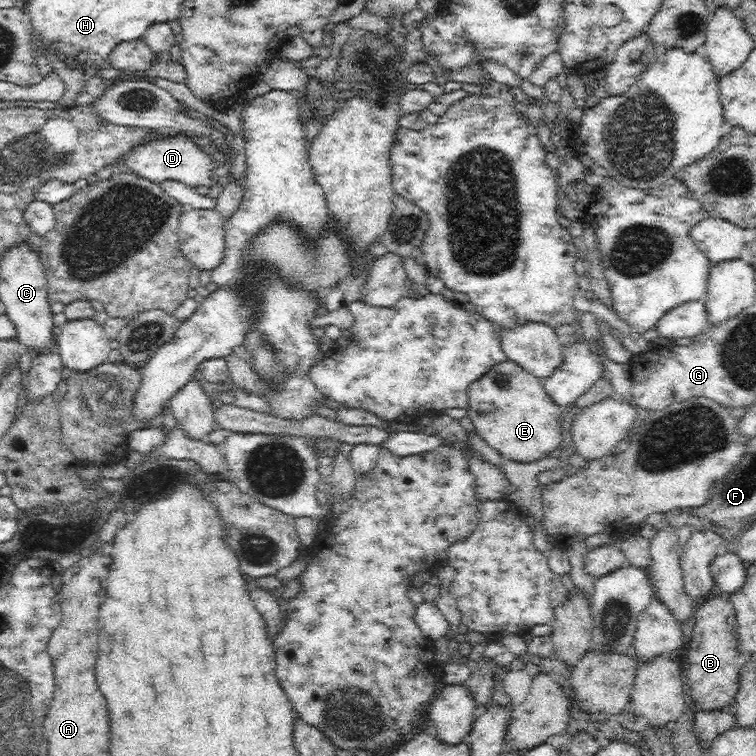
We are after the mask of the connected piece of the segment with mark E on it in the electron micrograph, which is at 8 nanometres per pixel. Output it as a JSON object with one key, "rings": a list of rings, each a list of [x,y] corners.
{"rings":[[[508,360],[500,362],[486,372],[480,380],[472,382],[467,392],[470,398],[464,413],[470,418],[475,431],[503,458],[522,463],[534,462],[563,444],[562,434],[565,424],[561,418],[565,413],[565,407],[558,405],[554,399],[550,398],[541,379],[522,369],[516,362]]]}

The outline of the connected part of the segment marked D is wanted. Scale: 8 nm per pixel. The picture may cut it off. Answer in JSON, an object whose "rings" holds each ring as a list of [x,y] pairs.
{"rings":[[[186,134],[154,137],[139,145],[134,145],[123,160],[129,171],[151,181],[160,182],[166,179],[174,179],[194,188],[198,186],[212,187],[215,183],[214,170],[219,167],[218,161],[210,157],[204,149],[200,149],[200,146]]]}

